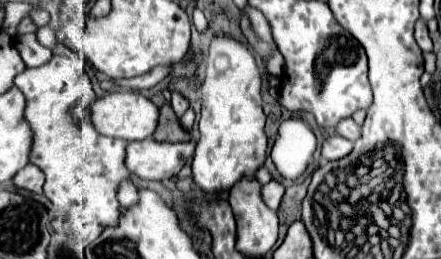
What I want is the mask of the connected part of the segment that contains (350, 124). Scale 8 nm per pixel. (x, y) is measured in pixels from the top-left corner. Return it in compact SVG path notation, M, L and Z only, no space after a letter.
M346 118L346 120L342 120L338 126L336 126L336 132L340 134L340 136L344 136L344 138L348 138L348 140L358 140L360 138L360 132L362 132L362 128L352 120L352 118Z

